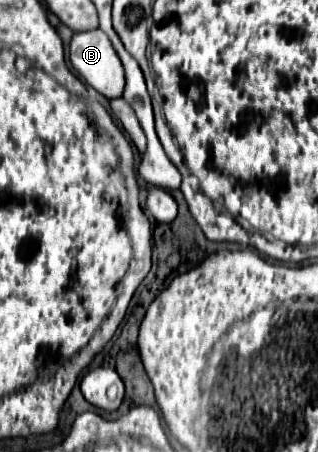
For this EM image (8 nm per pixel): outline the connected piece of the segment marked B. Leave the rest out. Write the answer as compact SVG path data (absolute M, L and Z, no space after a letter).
M93 29L93 31L81 31L81 33L73 33L73 39L69 43L69 61L71 67L77 71L77 75L91 85L97 93L105 95L107 99L113 97L121 97L123 87L125 87L125 75L123 75L123 65L109 41L109 37L101 31L101 29Z

